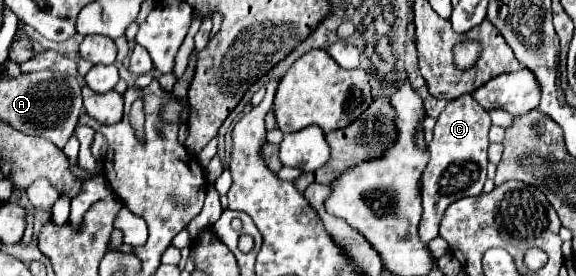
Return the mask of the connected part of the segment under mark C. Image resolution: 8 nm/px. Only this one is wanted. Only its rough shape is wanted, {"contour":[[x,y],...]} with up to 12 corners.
{"contour":[[471,94],[447,104],[421,177],[423,244],[445,208],[487,180],[491,118]]}

